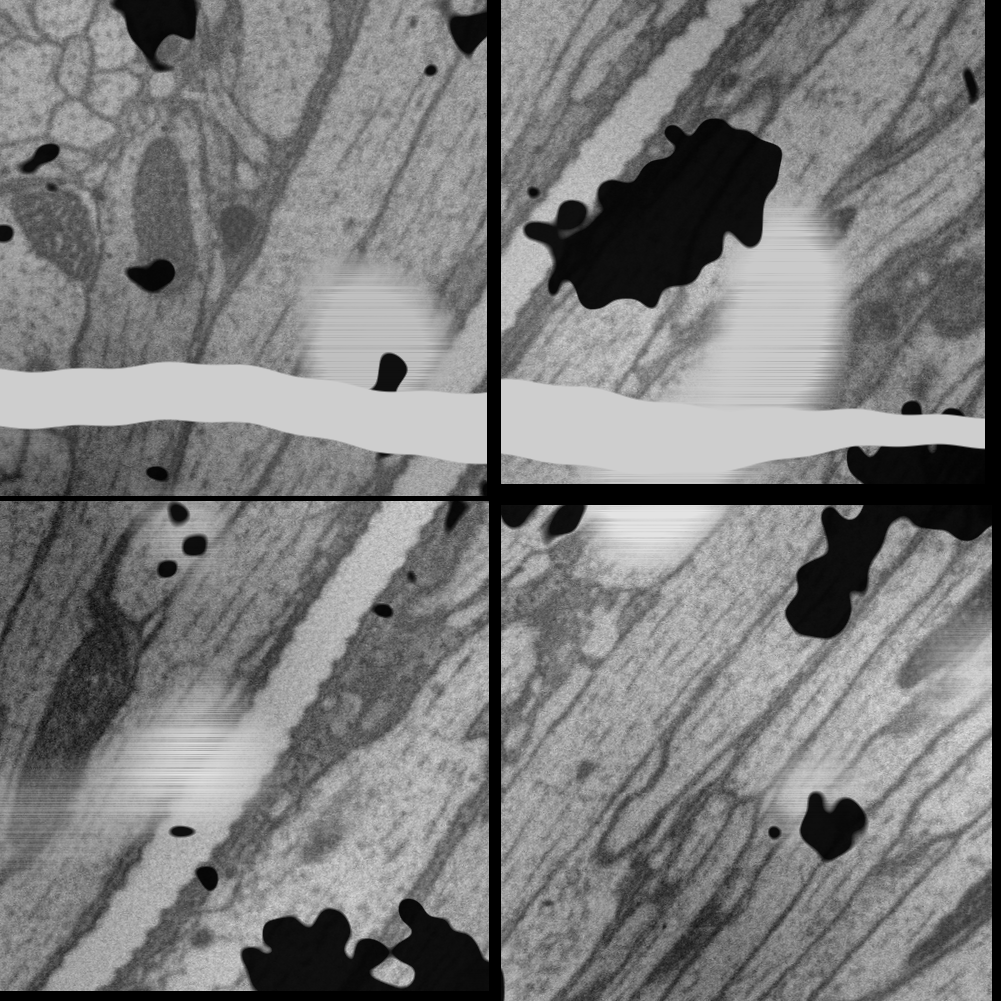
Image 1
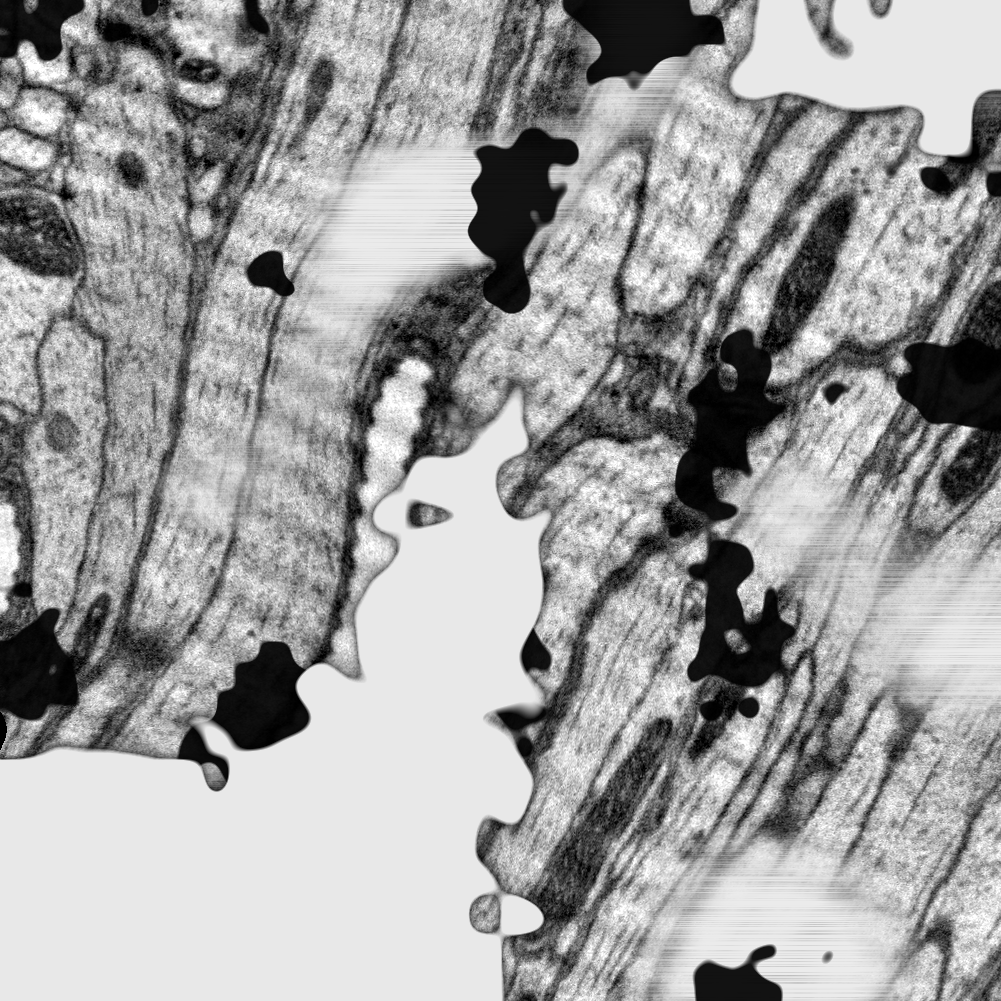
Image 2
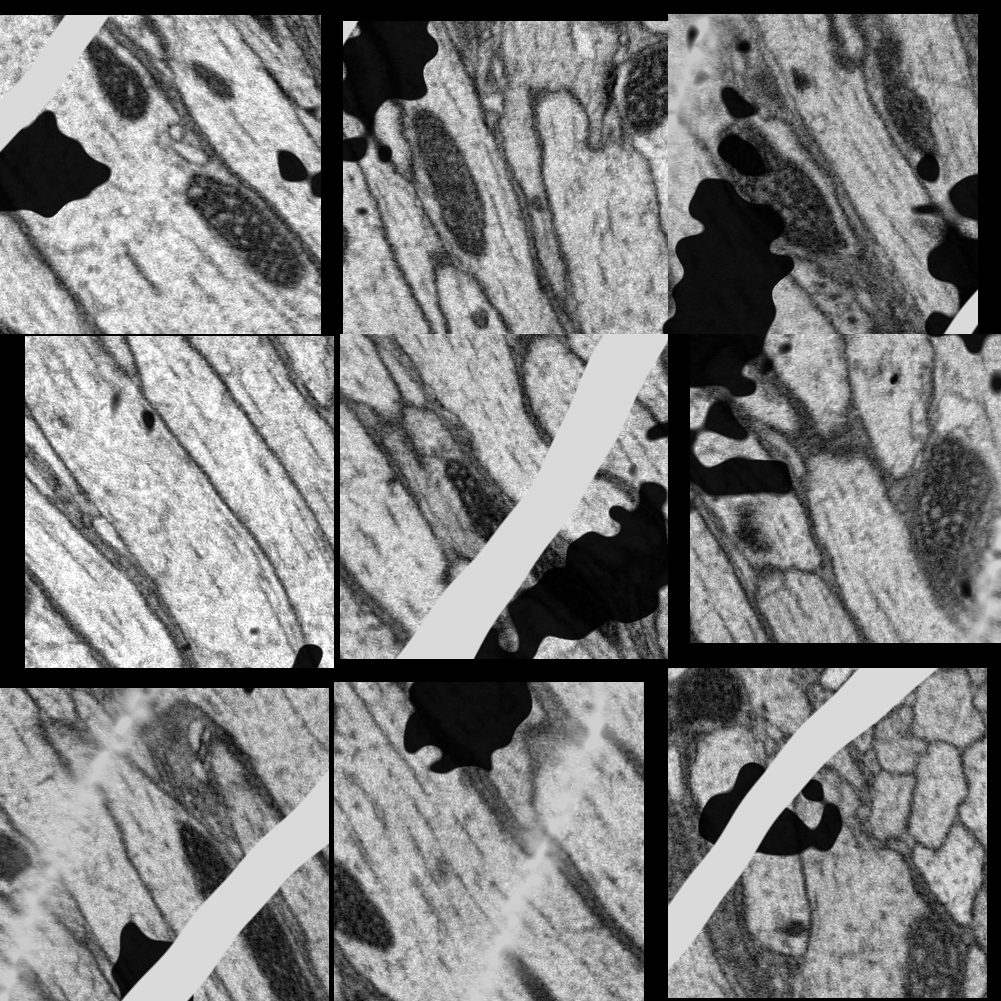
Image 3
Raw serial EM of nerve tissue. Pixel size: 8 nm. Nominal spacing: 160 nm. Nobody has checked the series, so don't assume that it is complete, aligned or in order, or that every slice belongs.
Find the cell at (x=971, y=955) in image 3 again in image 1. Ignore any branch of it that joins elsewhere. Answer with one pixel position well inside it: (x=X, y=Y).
(x=109, y=93)

